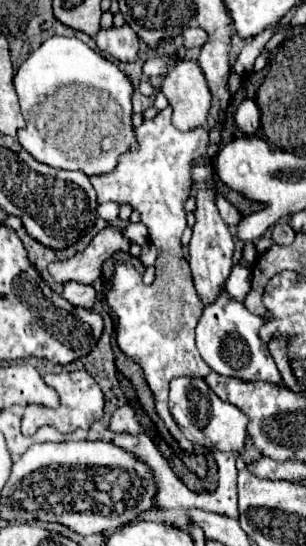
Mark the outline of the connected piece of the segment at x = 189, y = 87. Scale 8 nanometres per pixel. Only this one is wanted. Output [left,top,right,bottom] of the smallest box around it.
[142,56,210,130]

